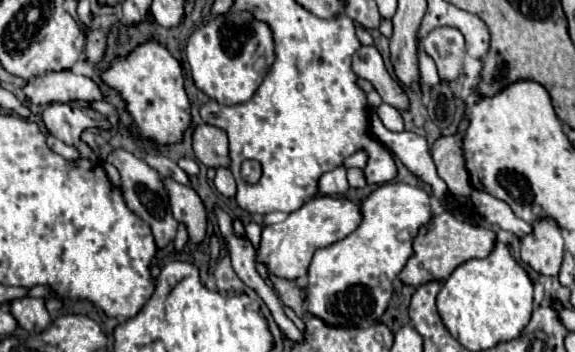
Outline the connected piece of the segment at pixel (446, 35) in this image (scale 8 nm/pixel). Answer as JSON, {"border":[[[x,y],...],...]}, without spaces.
{"border":[[[437,28],[431,34],[427,34],[421,40],[421,48],[435,60],[437,70],[441,80],[455,80],[463,72],[463,56],[465,56],[465,44],[459,40],[459,30],[457,28]]]}

